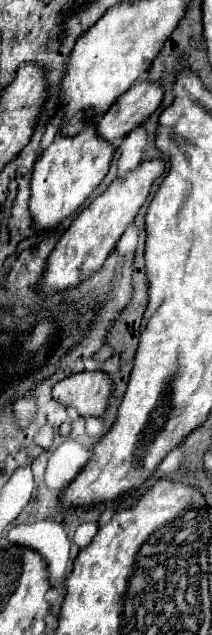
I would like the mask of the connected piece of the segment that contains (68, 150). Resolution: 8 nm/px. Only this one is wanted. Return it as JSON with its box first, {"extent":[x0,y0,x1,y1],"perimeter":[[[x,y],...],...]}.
{"extent":[29,120,115,230],"perimeter":[[[93,120],[85,122],[85,128],[77,136],[59,136],[57,132],[53,144],[47,146],[41,158],[35,162],[31,178],[29,210],[33,214],[35,226],[47,230],[73,214],[107,176],[113,154],[115,146],[111,142],[105,142],[97,134],[97,126]]]}

